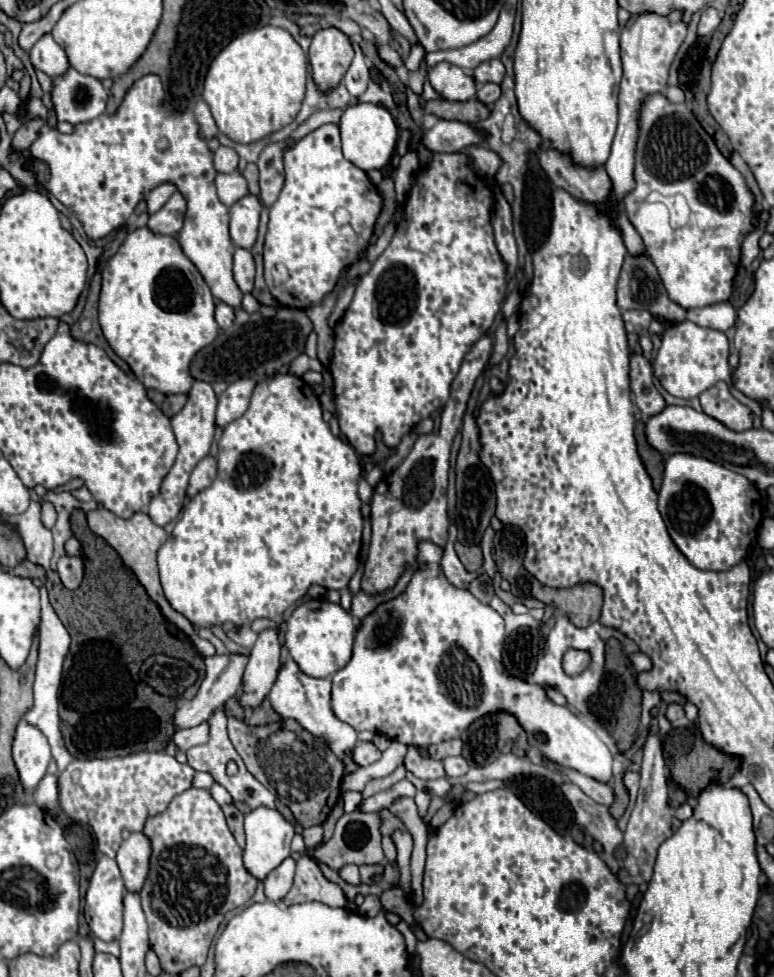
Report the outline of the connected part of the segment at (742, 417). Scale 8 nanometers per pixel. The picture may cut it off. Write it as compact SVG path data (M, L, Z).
M718 382L716 386L704 390L700 394L702 412L710 418L722 422L726 428L734 432L744 432L752 428L752 412L748 406L740 404L732 394L730 388L724 382Z

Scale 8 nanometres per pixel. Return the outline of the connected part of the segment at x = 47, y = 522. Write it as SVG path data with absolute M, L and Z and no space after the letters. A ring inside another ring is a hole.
M42 502L42 524L46 528L52 528L56 522L56 510L50 502Z

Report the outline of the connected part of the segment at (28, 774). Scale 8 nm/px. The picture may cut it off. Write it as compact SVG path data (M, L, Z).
M20 720L16 728L12 754L14 754L14 762L18 768L18 776L24 786L24 792L32 796L38 782L46 774L48 762L52 760L48 740L46 736L42 736L42 732L38 732L38 728L26 724L26 720Z

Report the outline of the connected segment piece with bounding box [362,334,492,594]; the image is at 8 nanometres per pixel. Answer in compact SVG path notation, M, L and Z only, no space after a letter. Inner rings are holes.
M484 334L464 356L458 376L452 382L450 400L442 412L442 424L438 434L424 434L412 446L408 458L390 474L382 478L382 482L374 488L372 496L372 540L366 570L362 576L362 590L368 594L384 592L396 584L402 574L404 564L410 568L418 568L416 554L418 554L418 540L430 540L438 546L444 546L448 540L448 500L446 500L446 486L448 486L448 458L450 446L456 432L462 426L462 416L466 412L466 404L470 392L474 388L476 378L484 370L492 352L492 336Z

